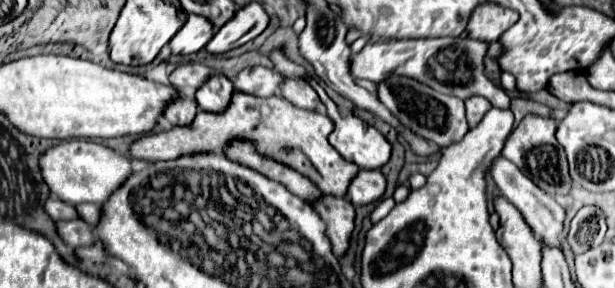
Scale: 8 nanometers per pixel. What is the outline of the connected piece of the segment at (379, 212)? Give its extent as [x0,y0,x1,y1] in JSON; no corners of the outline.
[370,198,394,222]

